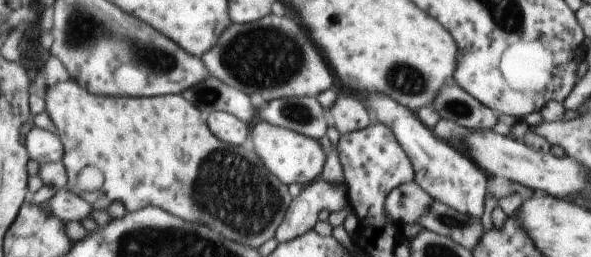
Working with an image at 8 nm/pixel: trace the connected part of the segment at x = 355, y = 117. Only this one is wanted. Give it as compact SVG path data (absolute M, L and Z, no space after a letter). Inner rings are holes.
M340 95L332 103L332 107L325 112L330 125L334 126L334 129L341 135L364 129L370 125L368 113L362 101L356 97Z

